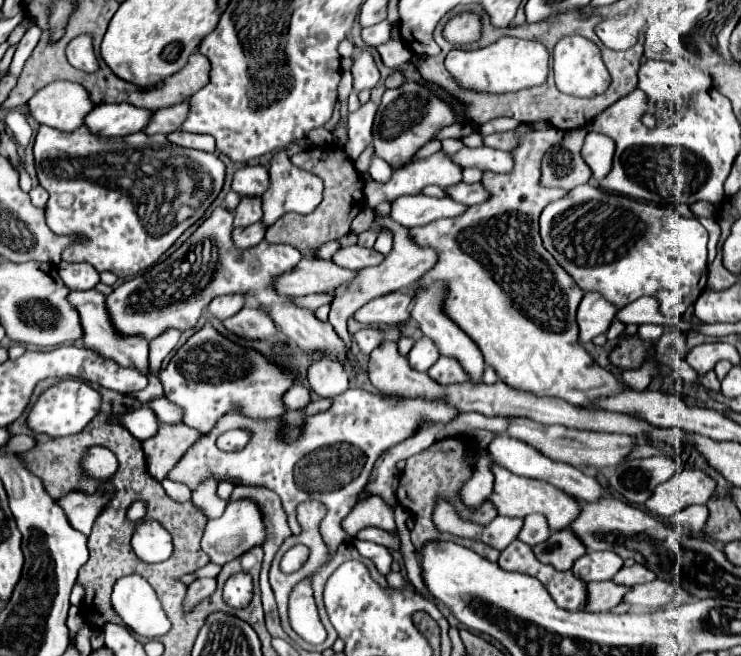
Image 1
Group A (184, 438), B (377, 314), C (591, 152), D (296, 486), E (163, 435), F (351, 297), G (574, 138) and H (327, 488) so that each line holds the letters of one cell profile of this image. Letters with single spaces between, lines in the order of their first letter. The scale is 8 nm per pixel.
A E
B
C
D H
F
G

